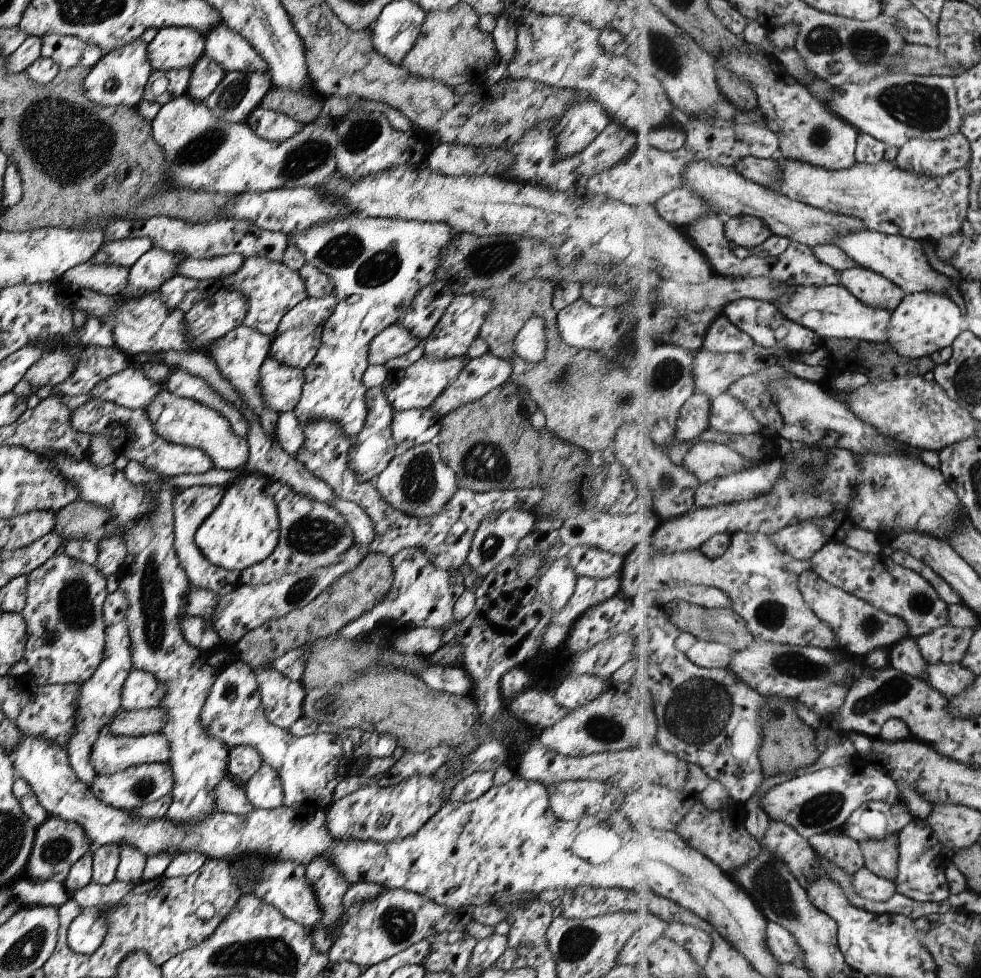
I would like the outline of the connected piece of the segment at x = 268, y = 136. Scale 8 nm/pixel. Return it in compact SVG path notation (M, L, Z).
M259 105L248 114L245 124L261 140L283 142L303 130L303 123L279 112L265 110Z

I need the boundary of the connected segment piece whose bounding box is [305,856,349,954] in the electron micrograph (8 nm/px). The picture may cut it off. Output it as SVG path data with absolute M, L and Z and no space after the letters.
M317 856L305 867L305 878L311 884L317 906L321 910L321 920L311 928L311 944L319 954L325 954L332 946L327 934L333 930L337 918L341 916L341 900L349 886L349 882L338 872L327 856Z

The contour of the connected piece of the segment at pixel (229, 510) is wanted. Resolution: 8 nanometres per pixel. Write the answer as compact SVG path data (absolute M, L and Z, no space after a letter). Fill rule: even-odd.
M245 473L225 486L221 501L194 535L195 545L208 563L241 572L275 550L279 540L279 520L273 494L273 482L258 473Z

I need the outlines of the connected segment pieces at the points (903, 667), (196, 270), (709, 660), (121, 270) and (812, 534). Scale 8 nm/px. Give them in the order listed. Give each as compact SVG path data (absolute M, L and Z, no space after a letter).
M912 637L901 638L892 649L891 665L900 672L905 672L915 678L927 680L927 662L922 656L917 642Z
M236 253L220 255L211 259L184 258L175 266L174 273L197 281L212 280L217 282L221 278L237 272L239 266L243 264L243 260L243 256Z
M698 641L689 652L687 656L691 662L701 666L701 668L715 669L723 668L729 669L729 664L733 660L733 650L725 644L717 643L715 641Z
M89 261L67 269L60 277L66 285L87 288L101 296L114 296L127 284L127 268Z
M805 521L795 526L787 526L772 535L773 544L796 560L812 560L828 543L827 536L817 526L817 522Z

